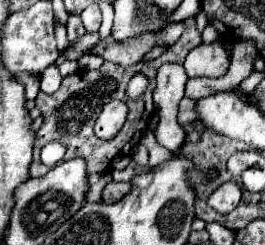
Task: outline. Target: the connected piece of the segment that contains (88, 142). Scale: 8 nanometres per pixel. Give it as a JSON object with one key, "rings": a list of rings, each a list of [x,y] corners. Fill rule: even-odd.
{"rings":[[[187,19],[187,29],[183,33],[183,37],[171,45],[167,49],[167,53],[163,53],[161,57],[153,59],[153,61],[139,61],[127,69],[115,65],[115,63],[109,63],[105,61],[101,69],[87,69],[87,71],[77,71],[69,77],[63,77],[63,83],[59,87],[57,93],[53,95],[47,95],[47,93],[39,93],[35,103],[37,103],[37,109],[41,111],[43,115],[43,125],[41,129],[35,133],[35,143],[33,143],[33,161],[29,165],[29,173],[31,175],[45,175],[49,171],[47,165],[41,163],[39,159],[39,151],[43,149],[43,145],[47,145],[49,141],[59,141],[67,147],[67,153],[65,153],[65,159],[71,159],[71,157],[81,157],[85,159],[87,163],[87,173],[105,173],[113,167],[115,161],[119,161],[121,157],[129,155],[131,149],[139,143],[141,135],[147,131],[147,125],[151,123],[153,115],[155,115],[155,105],[153,105],[153,89],[155,89],[155,73],[157,73],[157,67],[165,61],[171,61],[171,63],[183,63],[185,61],[185,55],[197,47],[201,43],[201,33],[197,31],[195,27],[195,19]],[[135,73],[143,73],[149,77],[149,87],[147,91],[135,99],[135,101],[129,101],[125,97],[125,87],[127,87],[127,81],[135,75]],[[113,99],[119,99],[123,101],[127,107],[129,107],[129,115],[127,115],[127,121],[123,125],[123,129],[111,139],[111,141],[103,141],[99,139],[95,133],[93,133],[93,125],[103,109],[103,105],[107,105],[109,101]]]}

